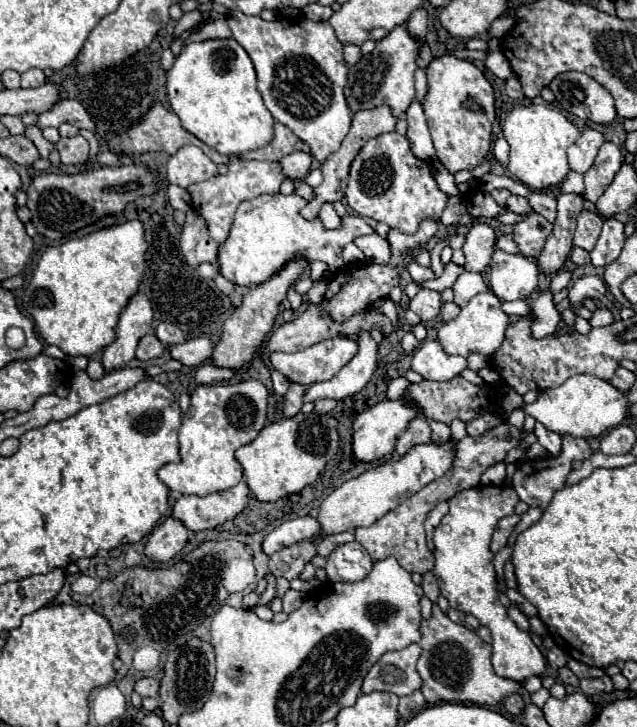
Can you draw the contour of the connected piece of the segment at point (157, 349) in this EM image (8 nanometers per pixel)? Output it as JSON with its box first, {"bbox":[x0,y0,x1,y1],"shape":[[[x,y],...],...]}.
{"bbox":[136,334,164,362],"shape":[[[146,334],[140,344],[138,344],[138,350],[136,350],[136,358],[146,362],[146,360],[152,360],[152,358],[158,358],[162,356],[164,352],[164,344],[154,336],[154,334]]]}

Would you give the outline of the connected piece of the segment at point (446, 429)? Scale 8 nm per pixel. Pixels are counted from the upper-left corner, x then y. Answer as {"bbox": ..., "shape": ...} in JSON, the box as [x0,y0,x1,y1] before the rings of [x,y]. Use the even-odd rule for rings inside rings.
{"bbox":[430,420,450,442],"shape":[[[432,420],[430,426],[432,426],[432,442],[444,442],[450,438],[450,426],[448,424]]]}

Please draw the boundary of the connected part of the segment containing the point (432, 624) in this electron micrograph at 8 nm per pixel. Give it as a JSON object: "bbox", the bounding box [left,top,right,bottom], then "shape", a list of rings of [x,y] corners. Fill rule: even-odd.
{"bbox":[418,604,520,706],"shape":[[[434,604],[432,618],[420,622],[420,648],[418,674],[422,676],[422,694],[428,704],[440,702],[472,702],[484,706],[496,706],[506,696],[520,692],[520,684],[514,680],[504,680],[494,674],[490,664],[492,646],[486,644],[476,632],[464,628],[462,624],[452,622],[442,610]]]}

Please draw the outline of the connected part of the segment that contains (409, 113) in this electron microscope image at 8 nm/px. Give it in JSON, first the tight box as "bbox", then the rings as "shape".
{"bbox":[406,100,436,162],"shape":[[[416,100],[406,110],[406,118],[408,118],[406,138],[412,146],[414,156],[422,158],[422,160],[428,160],[428,162],[434,162],[436,160],[436,150],[434,150],[434,144],[432,144],[432,138],[430,138],[430,132],[428,132],[424,110]]]}

